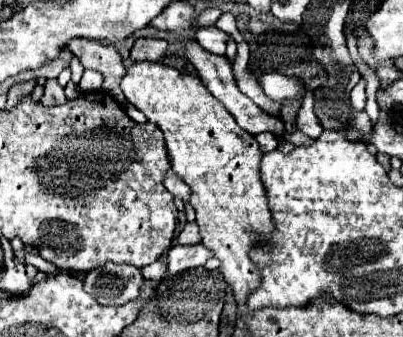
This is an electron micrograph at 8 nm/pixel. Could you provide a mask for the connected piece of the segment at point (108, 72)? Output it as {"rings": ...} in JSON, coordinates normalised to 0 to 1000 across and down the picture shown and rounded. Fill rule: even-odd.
{"rings":[[[186,113],[186,125],[171,125],[166,142],[201,178],[206,202],[241,208],[256,220],[256,267],[266,267],[300,315],[315,309],[295,243],[305,226],[305,184],[290,148],[261,125],[216,125],[201,113]]]}

